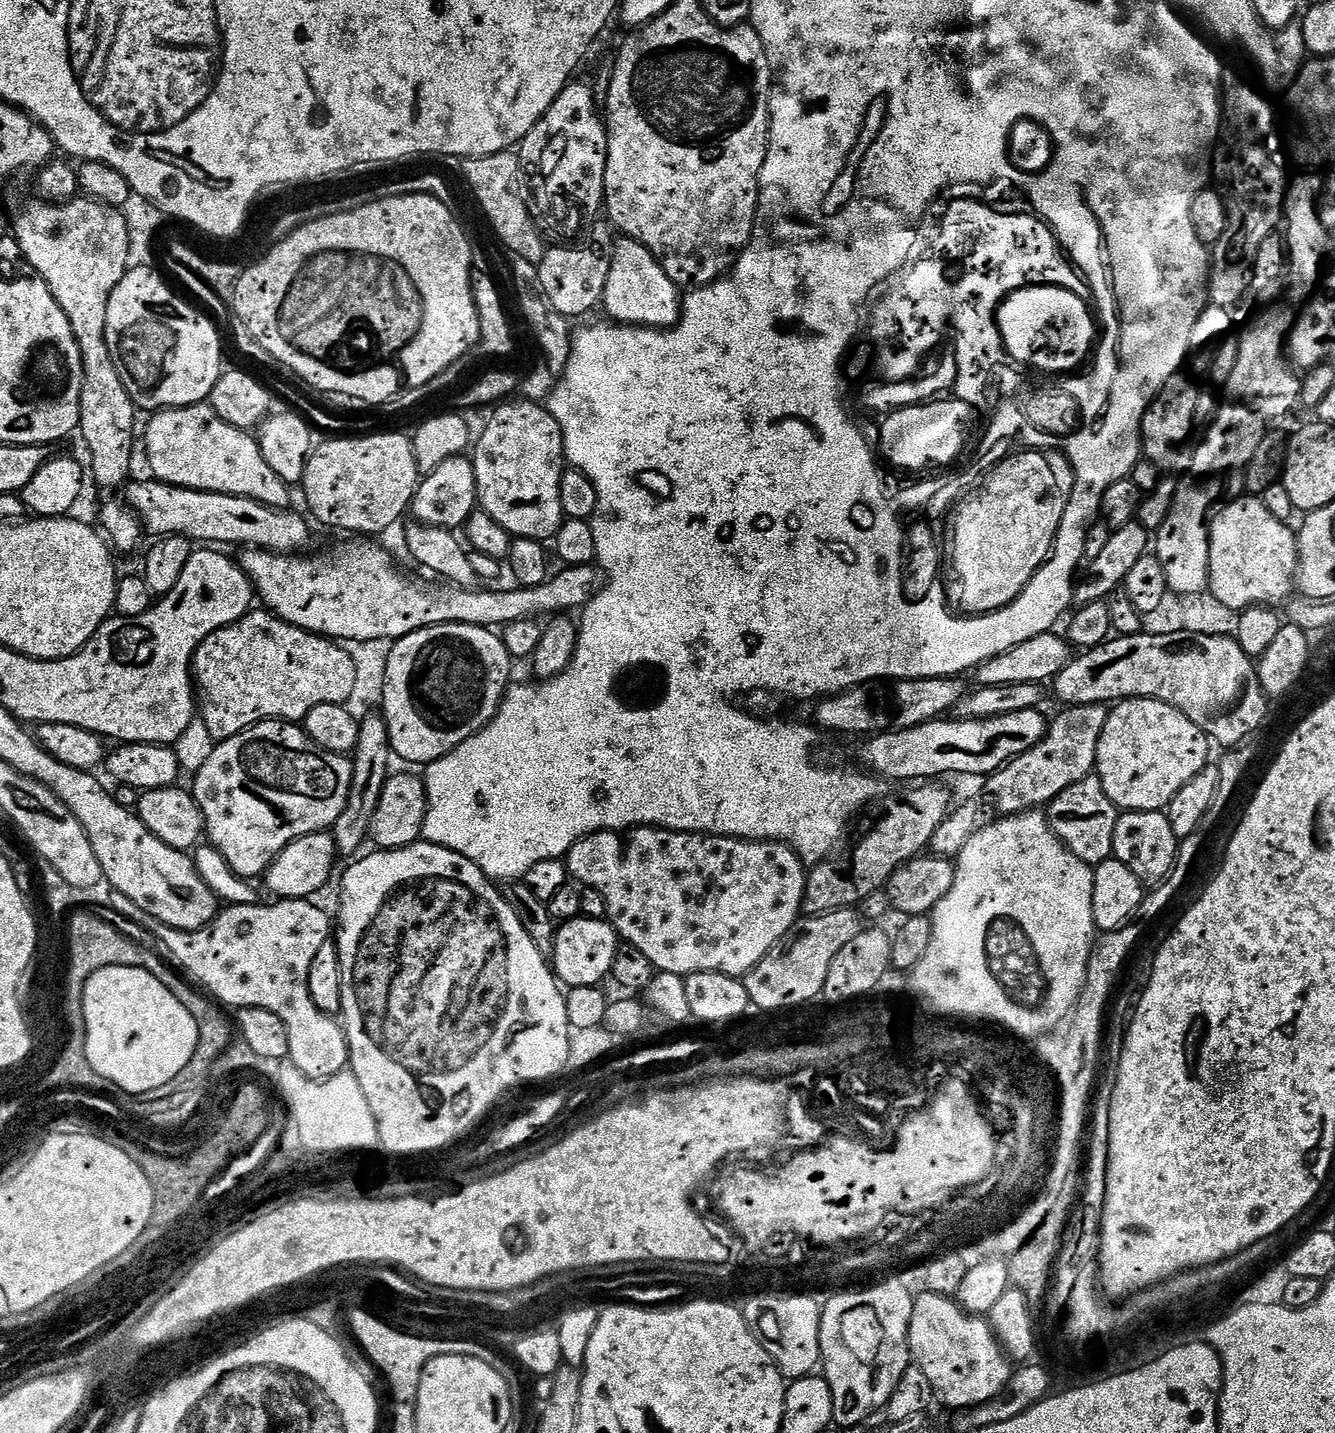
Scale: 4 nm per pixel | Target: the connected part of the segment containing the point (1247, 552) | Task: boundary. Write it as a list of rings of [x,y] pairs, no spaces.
[[[1252,494],[1229,499],[1219,511],[1208,525],[1211,596],[1233,610],[1283,605],[1293,595],[1298,580],[1297,533],[1293,529],[1291,532],[1288,524],[1278,522],[1266,510],[1263,499]]]

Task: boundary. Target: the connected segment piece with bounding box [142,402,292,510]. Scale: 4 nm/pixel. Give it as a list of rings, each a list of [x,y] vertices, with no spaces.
[[[211,403],[192,404],[189,408],[165,408],[157,411],[156,416],[148,424],[148,433],[143,433],[142,444],[148,447],[148,464],[152,467],[151,475],[155,479],[160,480],[163,484],[173,484],[179,488],[193,488],[194,490],[202,490],[203,492],[217,492],[218,494],[234,494],[235,496],[245,496],[251,500],[257,500],[259,504],[265,504],[267,508],[275,508],[284,510],[289,507],[288,504],[292,500],[289,485],[282,482],[282,478],[278,478],[278,474],[274,474],[274,470],[270,470],[270,466],[266,466],[266,458],[262,458],[262,450],[260,449],[260,441],[252,432],[243,432],[240,428],[235,428],[226,423],[222,418],[218,418],[218,414],[212,408]]]

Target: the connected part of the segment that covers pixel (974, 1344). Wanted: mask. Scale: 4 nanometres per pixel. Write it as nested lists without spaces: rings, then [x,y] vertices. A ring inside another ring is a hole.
[[[924,1290],[915,1297],[912,1305],[912,1318],[908,1331],[908,1347],[915,1367],[930,1378],[930,1386],[934,1386],[939,1403],[948,1408],[967,1410],[977,1408],[979,1404],[988,1404],[991,1400],[998,1400],[1008,1391],[1014,1375],[1014,1364],[1005,1355],[1000,1341],[989,1321],[982,1316],[974,1316],[965,1312],[959,1303],[951,1296],[939,1296],[937,1293]]]

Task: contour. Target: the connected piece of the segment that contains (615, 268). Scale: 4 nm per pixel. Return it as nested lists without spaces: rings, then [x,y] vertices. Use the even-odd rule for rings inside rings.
[[[617,239],[602,301],[602,308],[612,315],[609,317],[629,326],[664,328],[679,317],[681,307],[681,289],[669,278],[666,270],[658,266],[654,254],[636,240]]]

